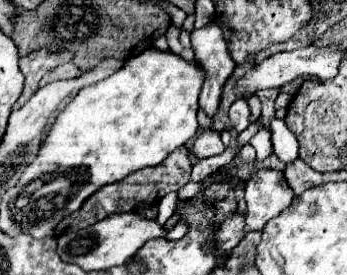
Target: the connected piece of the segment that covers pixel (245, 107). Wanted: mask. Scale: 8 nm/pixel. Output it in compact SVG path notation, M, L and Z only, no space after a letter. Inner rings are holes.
M245 98L233 102L233 106L229 108L229 118L231 118L231 122L233 122L237 132L243 132L249 126L249 122L251 122L251 110L249 110L249 104L247 104Z

